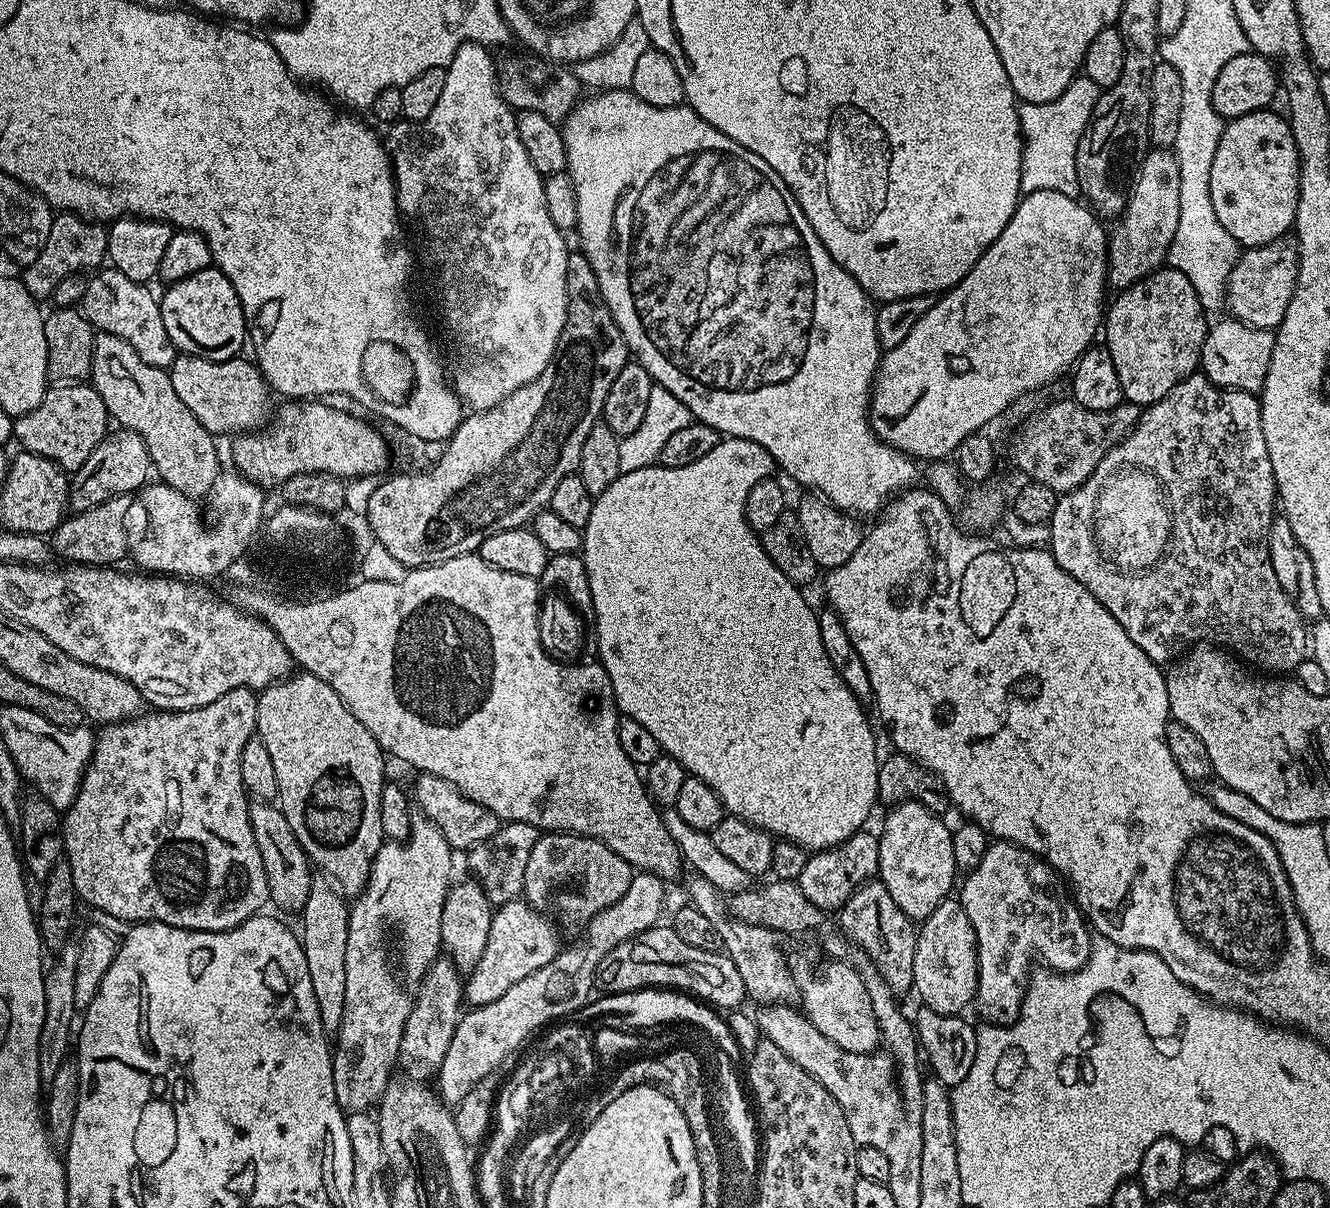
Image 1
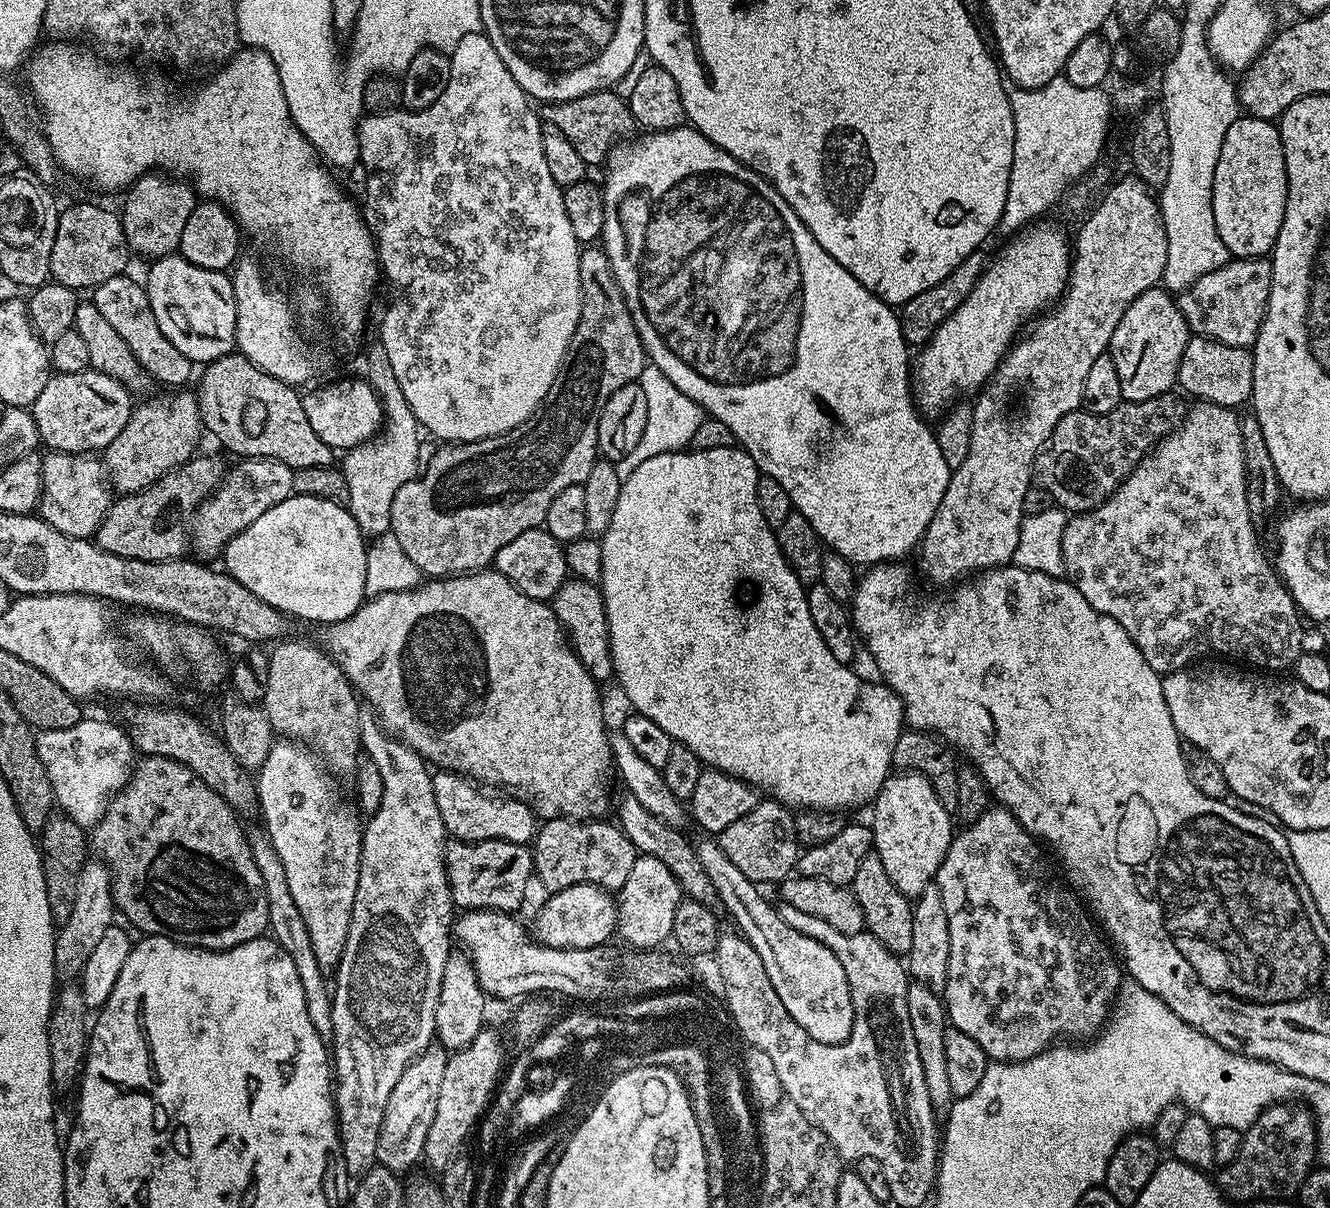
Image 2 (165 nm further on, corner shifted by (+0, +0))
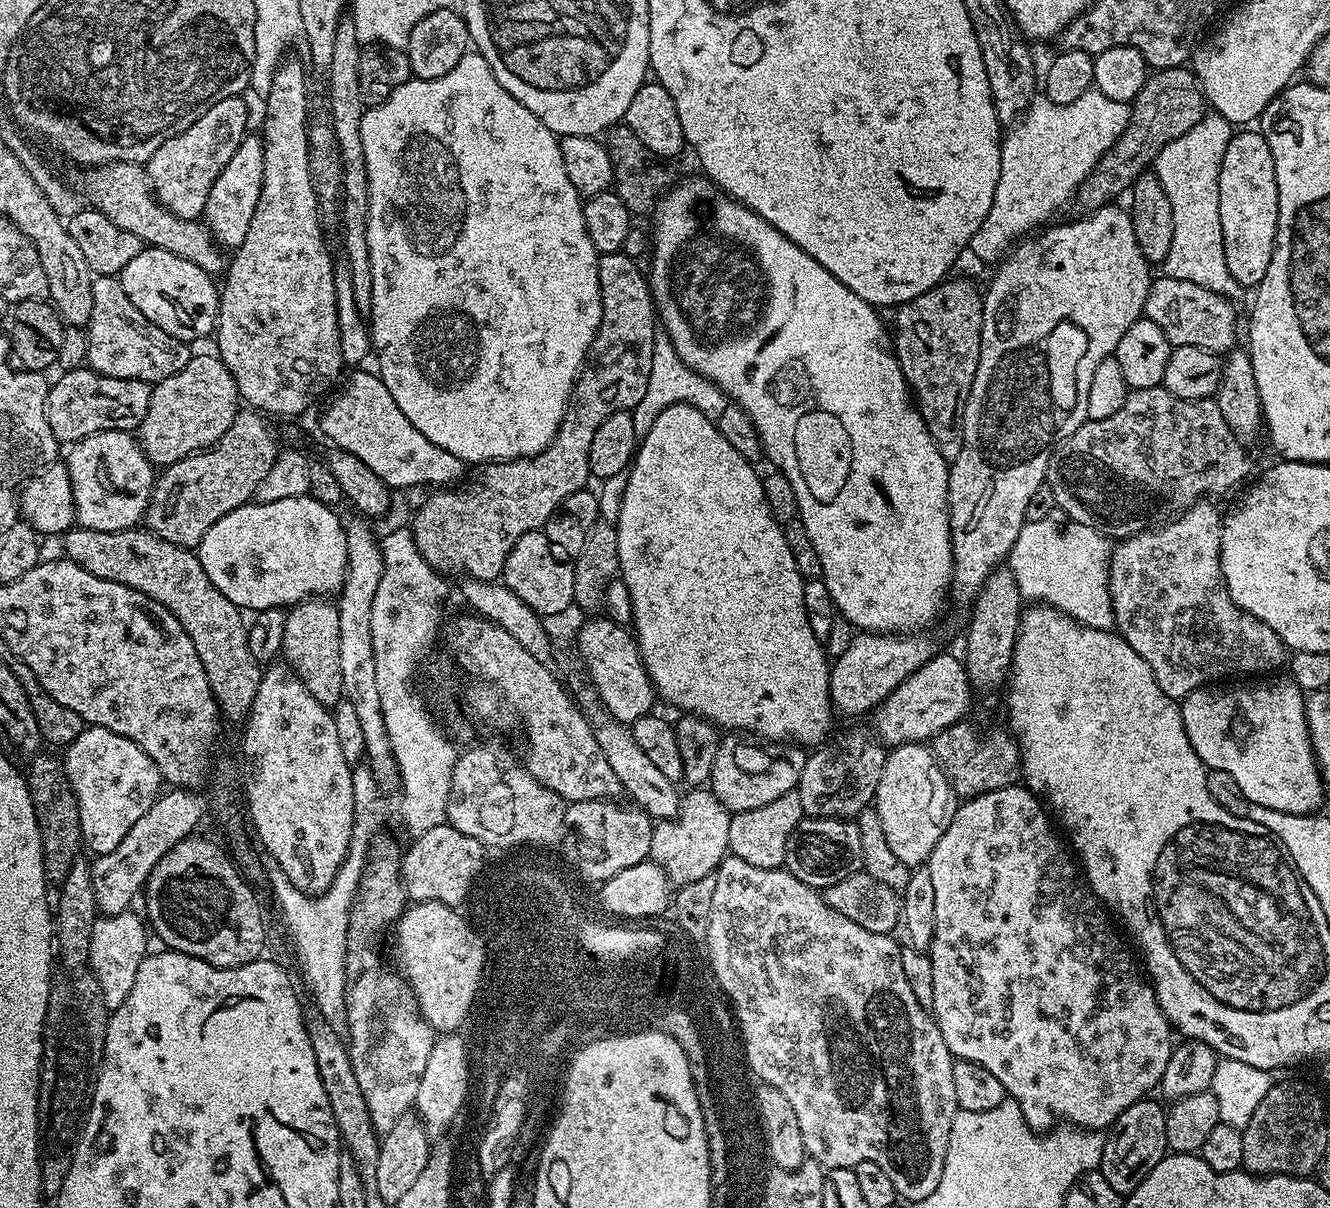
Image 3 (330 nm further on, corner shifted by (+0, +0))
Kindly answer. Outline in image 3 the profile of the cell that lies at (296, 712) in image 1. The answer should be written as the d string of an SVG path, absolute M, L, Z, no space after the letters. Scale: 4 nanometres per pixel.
M328 598L302 600L287 609L284 627L283 663L325 706L335 706L342 699L342 670L338 667L338 610Z

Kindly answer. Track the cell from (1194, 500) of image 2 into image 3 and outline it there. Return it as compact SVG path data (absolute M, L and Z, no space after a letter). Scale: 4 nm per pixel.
M1197 502L1191 508L1185 508L1175 518L1169 519L1163 526L1156 526L1151 530L1139 532L1136 536L1121 539L1113 547L1112 560L1108 564L1108 585L1116 619L1115 631L1119 632L1126 642L1130 642L1130 646L1134 646L1134 650L1138 650L1138 654L1142 654L1142 658L1146 658L1146 666L1150 666L1150 670L1154 670L1154 678L1158 682L1158 686L1162 686L1162 690L1169 700L1177 702L1183 701L1184 697L1189 696L1195 688L1202 688L1219 681L1216 680L1219 676L1232 676L1235 672L1268 672L1264 674L1272 674L1275 673L1272 672L1275 668L1283 669L1286 664L1286 645L1282 642L1282 638L1278 638L1278 634L1274 634L1274 630L1270 630L1270 626L1266 626L1264 622L1258 622L1258 618L1242 611L1230 598L1220 565L1222 512L1221 509L1218 510L1214 505L1208 503L1212 502Z

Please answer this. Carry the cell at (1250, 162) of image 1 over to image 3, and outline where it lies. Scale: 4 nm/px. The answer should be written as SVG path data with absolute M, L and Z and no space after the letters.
M1240 130L1230 138L1226 154L1222 154L1222 170L1218 174L1218 214L1222 222L1222 246L1226 250L1226 270L1234 274L1241 289L1254 290L1266 278L1278 230L1278 182L1274 178L1274 154L1266 146L1259 130Z

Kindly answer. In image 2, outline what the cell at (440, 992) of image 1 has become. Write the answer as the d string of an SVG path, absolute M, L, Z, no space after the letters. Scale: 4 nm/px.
M430 1046L406 1070L402 1078L390 1090L390 1102L386 1102L386 1114L382 1118L375 1163L397 1174L404 1174L411 1164L421 1163L424 1147L430 1134L430 1122L434 1122L434 1110L438 1110L438 1090L442 1086L442 1074L446 1074L449 1053L439 1046Z

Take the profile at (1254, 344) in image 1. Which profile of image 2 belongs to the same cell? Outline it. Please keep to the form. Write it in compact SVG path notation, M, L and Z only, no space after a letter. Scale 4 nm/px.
M1203 334L1193 335L1186 350L1182 350L1182 362L1178 366L1176 378L1179 387L1184 387L1183 391L1189 397L1196 396L1192 398L1197 401L1233 410L1239 409L1239 404L1249 403L1254 386L1254 362L1251 351L1247 348L1226 346Z

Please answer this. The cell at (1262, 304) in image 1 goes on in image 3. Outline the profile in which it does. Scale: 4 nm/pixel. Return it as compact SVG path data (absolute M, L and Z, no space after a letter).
M1167 274L1155 277L1146 294L1143 319L1154 322L1173 346L1198 346L1208 352L1227 353L1237 347L1236 307L1233 301L1214 294L1194 282Z

